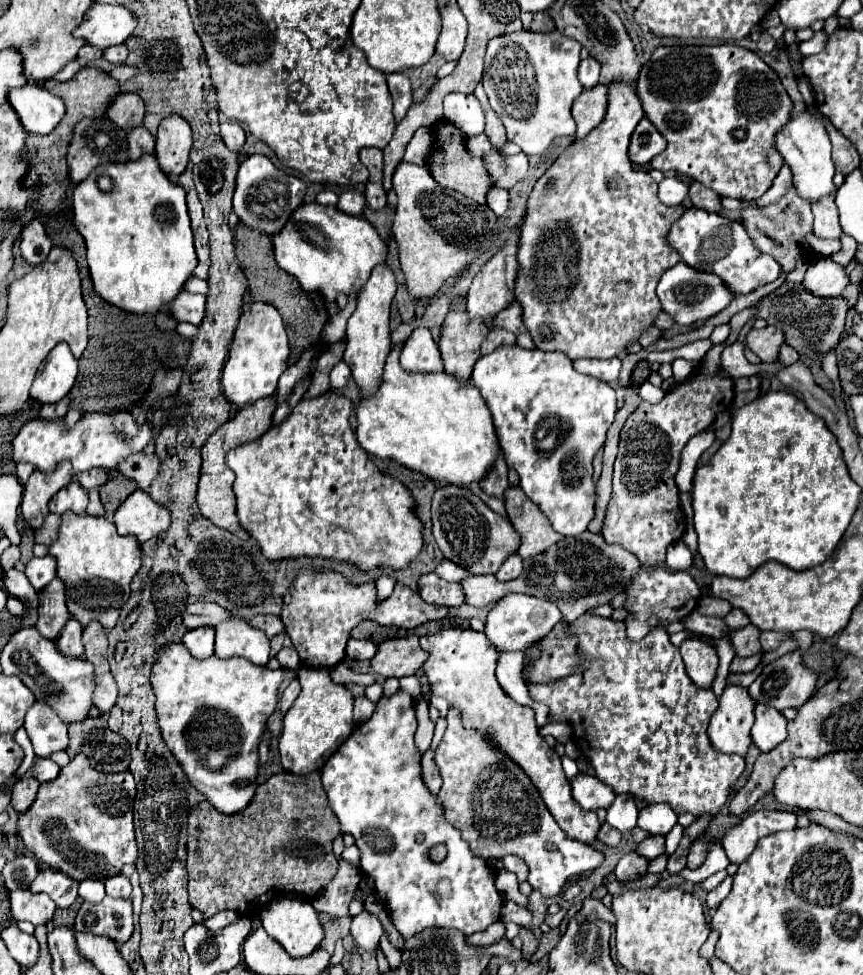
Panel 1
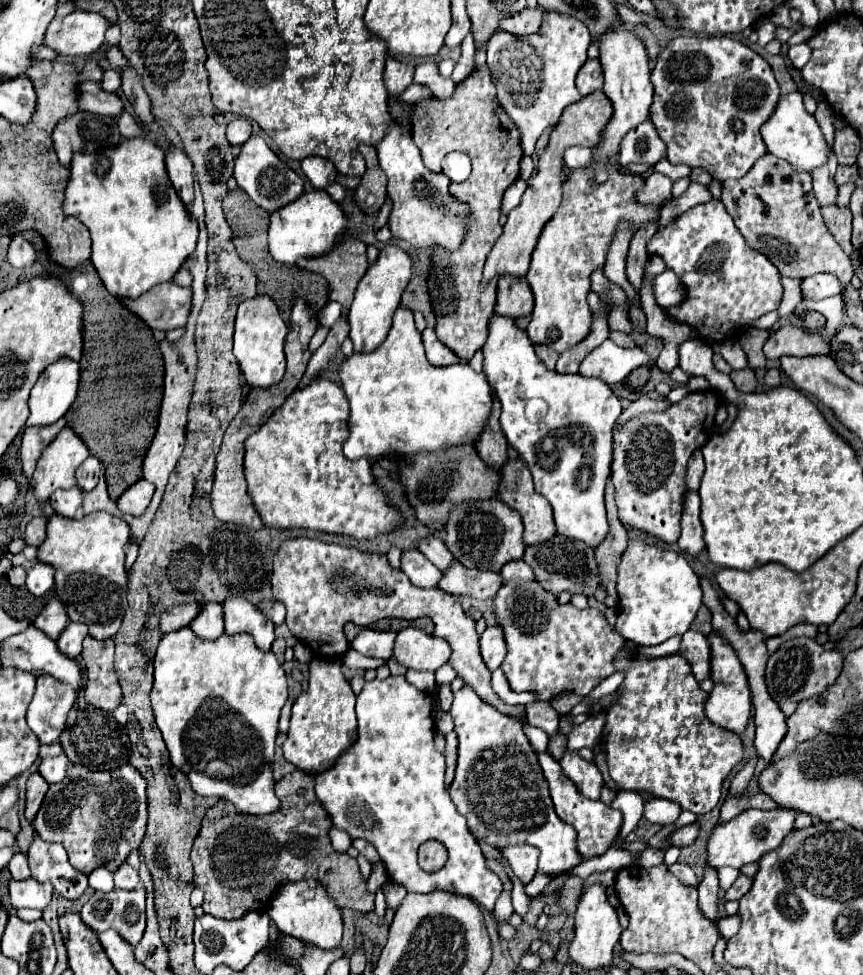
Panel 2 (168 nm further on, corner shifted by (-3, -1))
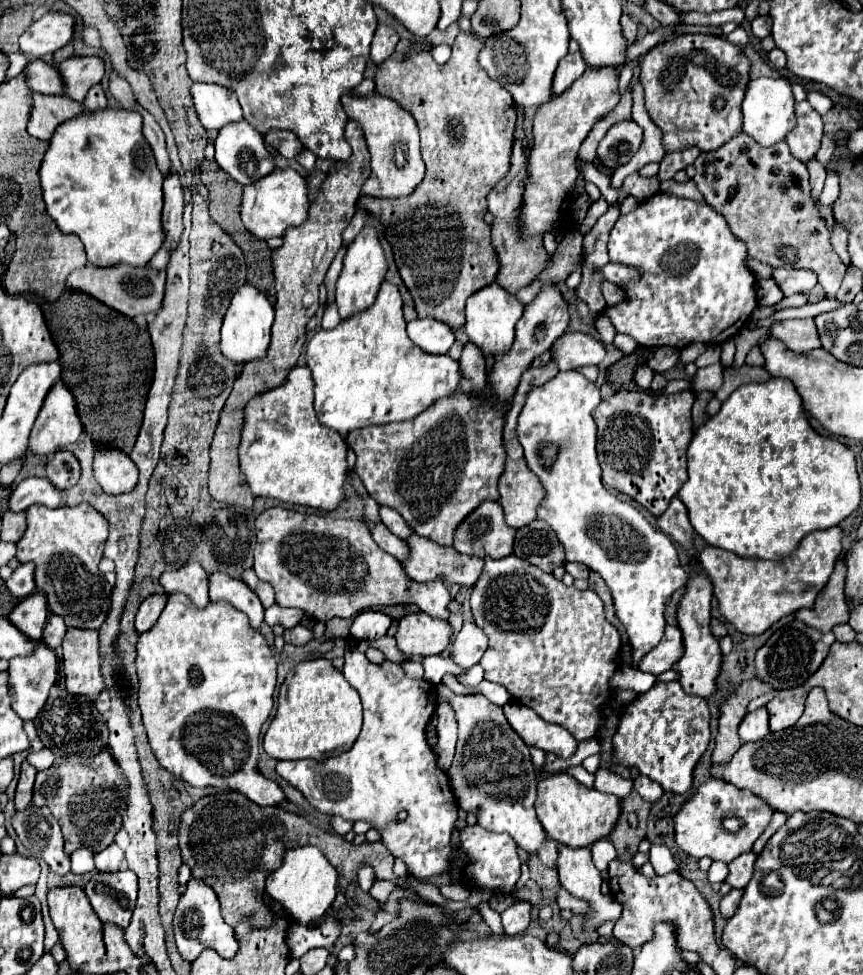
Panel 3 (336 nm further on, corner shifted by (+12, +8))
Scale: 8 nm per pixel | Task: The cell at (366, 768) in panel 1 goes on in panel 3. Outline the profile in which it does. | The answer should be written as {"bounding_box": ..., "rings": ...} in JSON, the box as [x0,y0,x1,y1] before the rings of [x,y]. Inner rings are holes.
{"bounding_box":[277,639,457,877],"rings":[[[347,639],[345,645],[343,675],[357,689],[363,703],[363,729],[353,747],[325,761],[277,761],[277,773],[295,789],[299,789],[305,795],[305,799],[321,813],[341,815],[349,821],[363,819],[377,827],[383,833],[383,843],[387,845],[387,849],[393,853],[393,857],[399,857],[407,863],[411,875],[431,877],[449,871],[449,839],[457,821],[457,803],[451,793],[447,773],[439,771],[435,753],[425,741],[425,725],[429,717],[435,713],[437,705],[437,687],[425,679],[409,679],[403,667],[397,663],[369,663],[365,653],[357,649],[357,643],[353,639]],[[399,811],[407,811],[405,821],[395,821]]]}

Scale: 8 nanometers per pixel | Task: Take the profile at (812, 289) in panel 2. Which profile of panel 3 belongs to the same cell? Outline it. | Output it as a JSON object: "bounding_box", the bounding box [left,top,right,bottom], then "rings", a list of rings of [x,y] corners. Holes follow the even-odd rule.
{"bounding_box":[773,267,817,297],"rings":[[[777,267],[777,269],[773,269],[773,279],[777,281],[777,285],[785,297],[795,295],[795,293],[809,293],[817,285],[817,275],[813,271],[805,271],[805,269],[795,271],[795,269]]]}

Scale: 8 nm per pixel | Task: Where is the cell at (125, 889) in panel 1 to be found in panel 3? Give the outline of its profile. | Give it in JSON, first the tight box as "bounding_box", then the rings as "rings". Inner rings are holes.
{"bounding_box":[95,843,123,873],"rings":[[[111,843],[107,849],[95,853],[95,867],[97,871],[103,873],[115,873],[119,871],[121,859],[123,859],[123,851],[117,847],[117,843]]]}

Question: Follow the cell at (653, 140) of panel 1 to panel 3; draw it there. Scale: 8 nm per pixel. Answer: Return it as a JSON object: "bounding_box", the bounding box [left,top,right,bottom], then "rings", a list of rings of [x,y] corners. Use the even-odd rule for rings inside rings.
{"bounding_box":[597,121,643,167],"rings":[[[623,121],[613,125],[599,141],[597,157],[605,167],[621,167],[629,163],[643,139],[643,129],[635,121]]]}

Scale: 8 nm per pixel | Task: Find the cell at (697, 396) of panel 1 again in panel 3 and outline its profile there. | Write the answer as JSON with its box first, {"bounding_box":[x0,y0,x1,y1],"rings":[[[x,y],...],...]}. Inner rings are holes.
{"bounding_box":[593,389,693,517],"rings":[[[621,389],[593,409],[603,483],[633,497],[655,517],[667,509],[669,501],[687,481],[687,445],[693,439],[693,401],[693,391],[667,395]]]}

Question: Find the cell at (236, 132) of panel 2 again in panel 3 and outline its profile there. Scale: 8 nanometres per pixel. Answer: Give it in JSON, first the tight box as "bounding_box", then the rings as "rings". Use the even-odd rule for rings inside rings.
{"bounding_box":[191,81,243,131],"rings":[[[195,81],[191,85],[191,97],[201,125],[209,131],[219,131],[223,125],[243,117],[237,95],[227,87]]]}

